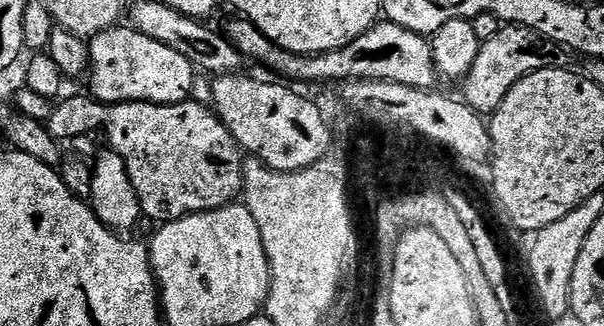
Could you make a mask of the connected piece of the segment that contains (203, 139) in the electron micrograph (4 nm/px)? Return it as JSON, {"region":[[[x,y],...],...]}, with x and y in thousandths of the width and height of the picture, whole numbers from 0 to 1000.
{"region":[[[146,288],[109,294],[98,310],[101,319],[94,316],[88,328],[83,362],[76,371],[79,408],[93,433],[106,436],[172,390],[172,405],[185,439],[180,442],[184,463],[199,475],[202,497],[209,497],[209,521],[215,521],[215,558],[222,558],[232,647],[243,672],[247,663],[252,675],[265,675],[258,681],[276,681],[329,650],[361,644],[386,623],[402,592],[407,491],[401,457],[344,319],[326,319],[313,301],[303,319],[245,319],[240,307],[217,307],[207,319],[174,325]]]}

